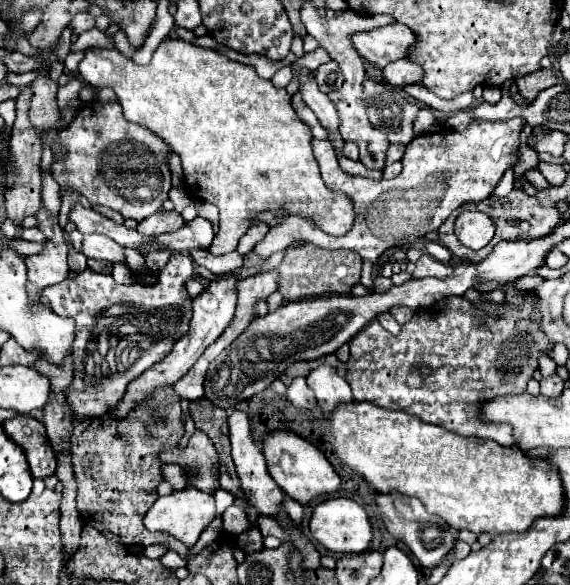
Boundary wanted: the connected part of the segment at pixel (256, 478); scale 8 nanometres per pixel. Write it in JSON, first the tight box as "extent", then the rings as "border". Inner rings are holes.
{"extent":[228,410,282,516],"border":[[[232,410],[228,414],[228,428],[230,428],[230,442],[232,442],[232,460],[236,464],[236,474],[242,482],[242,490],[250,504],[258,510],[262,516],[274,516],[278,512],[278,504],[282,502],[282,490],[278,484],[274,484],[272,476],[266,470],[266,460],[262,450],[256,446],[252,434],[250,434],[250,420],[244,410]]]}

